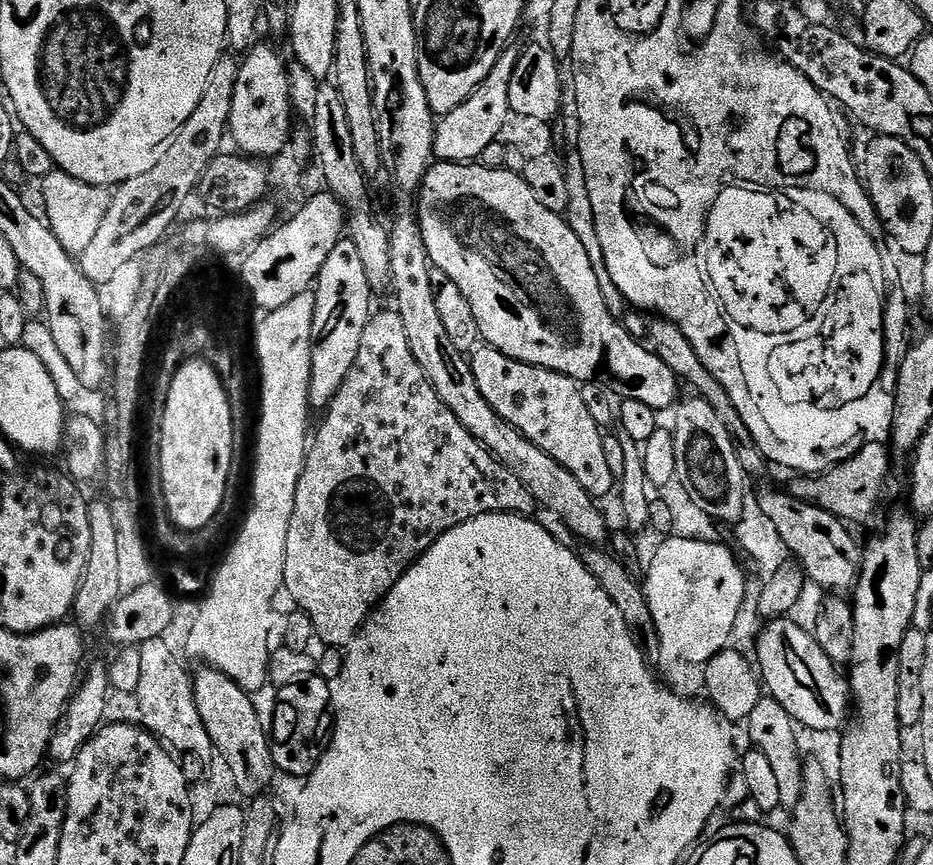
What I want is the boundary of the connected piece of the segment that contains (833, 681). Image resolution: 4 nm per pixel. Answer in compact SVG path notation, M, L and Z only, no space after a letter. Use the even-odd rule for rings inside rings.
M792 618L770 620L763 627L756 640L755 659L767 695L776 699L801 729L839 733L849 723L854 708L852 685L845 673L844 676L840 673L843 671L838 670L826 650L822 650L815 635L795 624Z

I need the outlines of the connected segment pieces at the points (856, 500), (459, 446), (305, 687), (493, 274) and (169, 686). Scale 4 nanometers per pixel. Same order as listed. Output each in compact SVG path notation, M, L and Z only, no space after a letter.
M868 442L857 456L849 455L843 462L816 475L801 475L786 491L796 499L816 504L822 510L836 515L843 522L868 520L880 504L884 483L888 480L890 448L884 442Z
M389 310L389 312L377 311L375 314L369 316L368 325L366 330L362 330L362 342L358 346L358 358L354 358L354 366L350 370L350 374L342 382L342 386L338 390L338 394L332 400L332 403L328 405L326 411L323 413L324 421L320 424L320 429L315 429L314 443L309 447L308 457L304 459L304 469L300 475L300 481L298 482L298 490L296 491L296 497L294 498L294 514L290 518L290 534L286 538L286 558L284 559L284 587L285 593L289 592L292 595L292 600L299 611L310 614L310 622L314 622L316 627L317 637L323 643L328 646L347 646L352 639L356 636L356 633L360 631L360 627L364 625L364 621L368 619L370 613L375 609L376 605L387 596L388 592L394 584L400 581L400 575L408 569L416 561L427 548L429 548L435 540L442 534L446 534L454 526L458 526L462 522L472 520L476 516L481 516L487 512L511 512L517 516L531 517L532 511L537 511L538 505L536 500L530 494L530 490L526 490L526 486L520 479L515 476L513 472L509 470L500 461L494 459L488 451L486 451L479 442L470 434L470 430L466 430L466 426L462 426L462 422L458 422L458 418L454 418L454 414L445 406L442 402L442 398L438 398L438 394L434 390L434 386L426 378L426 374L422 370L422 366L418 366L418 362L414 358L414 354L410 350L410 342L406 342L406 326L402 326L402 318L400 313L395 310Z
M303 675L279 689L276 696L276 709L270 720L270 747L272 762L277 769L289 772L292 776L308 777L320 761L322 740L320 731L324 728L324 715L329 715L333 689L329 681L320 675Z
M436 162L425 174L418 197L420 229L422 238L426 242L428 259L431 260L433 269L437 273L445 272L444 276L455 283L458 290L462 290L466 302L470 302L470 310L474 310L474 322L478 322L481 341L489 348L497 348L511 360L517 360L523 364L533 364L539 368L549 368L551 372L560 372L577 382L603 380L605 384L611 384L617 393L621 392L619 395L623 399L646 402L646 406L657 410L668 407L671 409L677 403L676 395L679 394L681 388L677 376L672 373L670 366L666 366L666 362L662 362L649 348L645 348L639 339L635 340L616 321L619 319L609 308L608 300L602 294L601 273L590 262L590 254L586 254L586 246L582 246L582 242L578 242L578 234L574 234L567 219L561 213L546 210L546 206L542 206L542 202L538 202L538 198L534 198L534 190L530 190L530 186L524 181L523 175L519 171L508 171L507 167L486 168L480 162L467 164Z
M161 638L148 640L139 645L142 656L142 674L139 675L134 699L140 707L140 716L144 719L143 727L169 749L180 754L185 752L198 754L207 762L211 761L214 749L210 742L210 734L206 734L206 726L202 726L202 718L194 702L193 677L190 672L188 676L183 662L176 657L175 650L166 641L167 639Z

